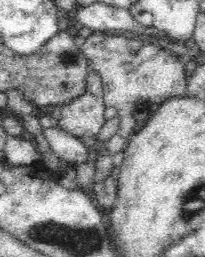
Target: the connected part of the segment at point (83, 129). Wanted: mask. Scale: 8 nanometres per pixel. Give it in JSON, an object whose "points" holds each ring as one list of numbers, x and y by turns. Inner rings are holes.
{"points":[[95,68,89,70,86,77,86,88,83,95,79,98,75,98,72,102,63,105,63,111,61,111,58,117,58,127,67,131,75,137,83,137,84,135,95,138,101,131,101,127,104,126,105,118,104,111,106,108,104,102,104,88,103,82,100,78,99,71]]}

